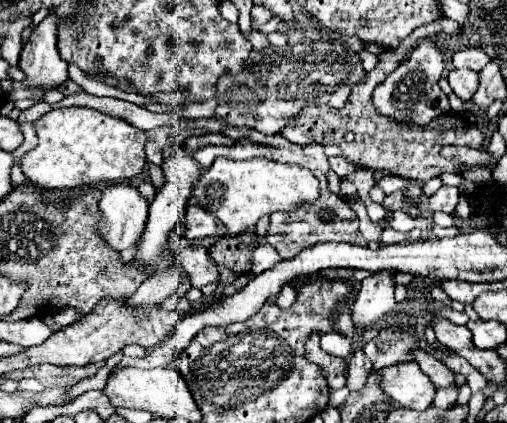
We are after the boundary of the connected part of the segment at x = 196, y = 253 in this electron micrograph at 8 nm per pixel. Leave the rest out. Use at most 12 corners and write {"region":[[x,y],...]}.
{"region":[[186,222],[170,234],[174,263],[194,288],[218,280],[206,248],[186,238]]}

